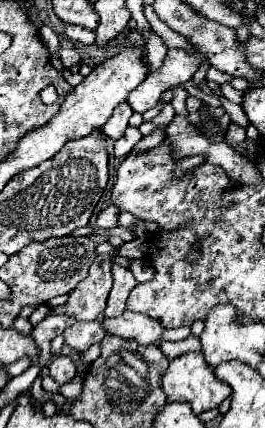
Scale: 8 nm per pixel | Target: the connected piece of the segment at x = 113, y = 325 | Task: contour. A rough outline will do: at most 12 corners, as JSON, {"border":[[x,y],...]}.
{"border":[[128,310],[104,318],[108,334],[160,346],[166,330],[156,320]]}

